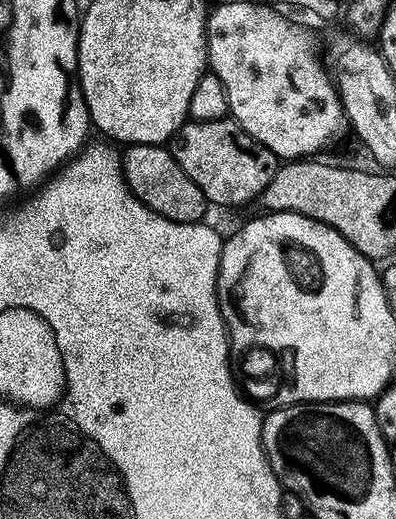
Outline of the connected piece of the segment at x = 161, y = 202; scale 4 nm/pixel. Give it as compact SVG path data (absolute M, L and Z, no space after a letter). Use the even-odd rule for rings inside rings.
M134 143L125 146L122 151L124 176L128 188L154 213L179 223L199 223L207 216L210 204L205 199L202 189L186 177L182 165L172 156L167 146L155 143Z

